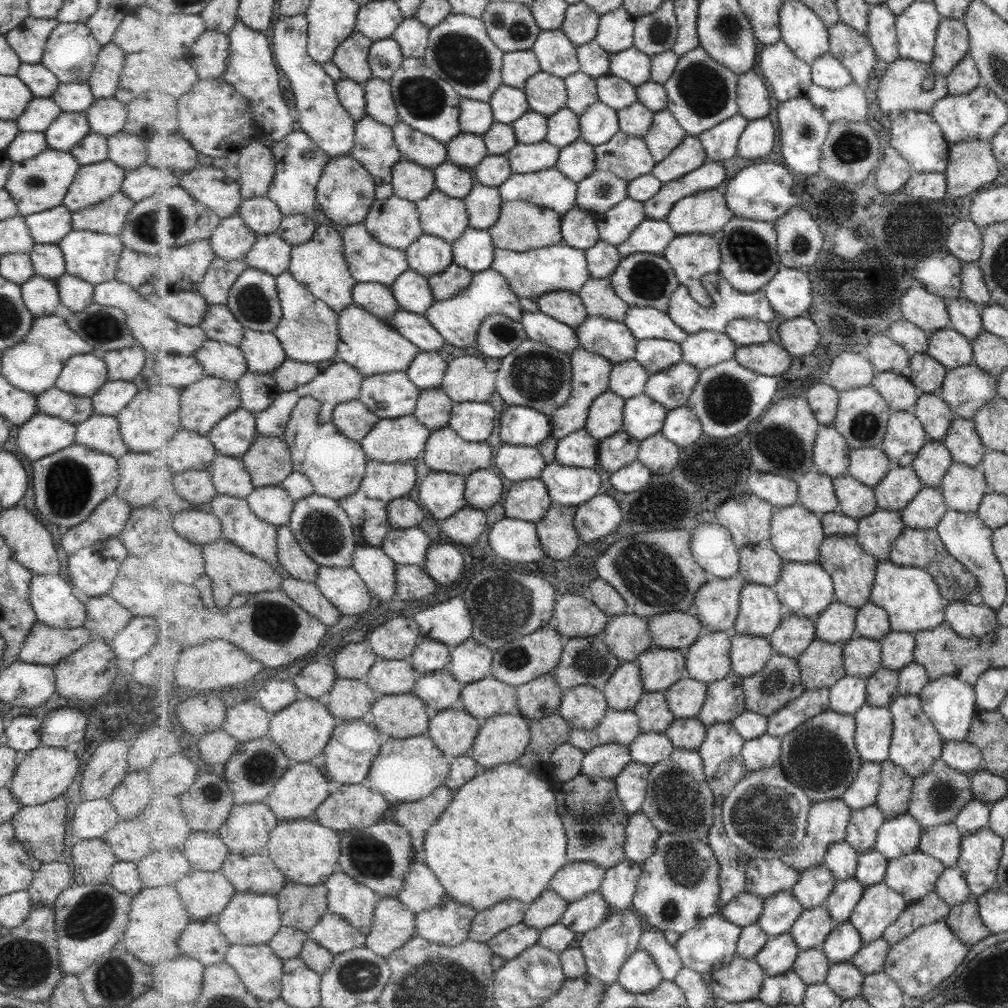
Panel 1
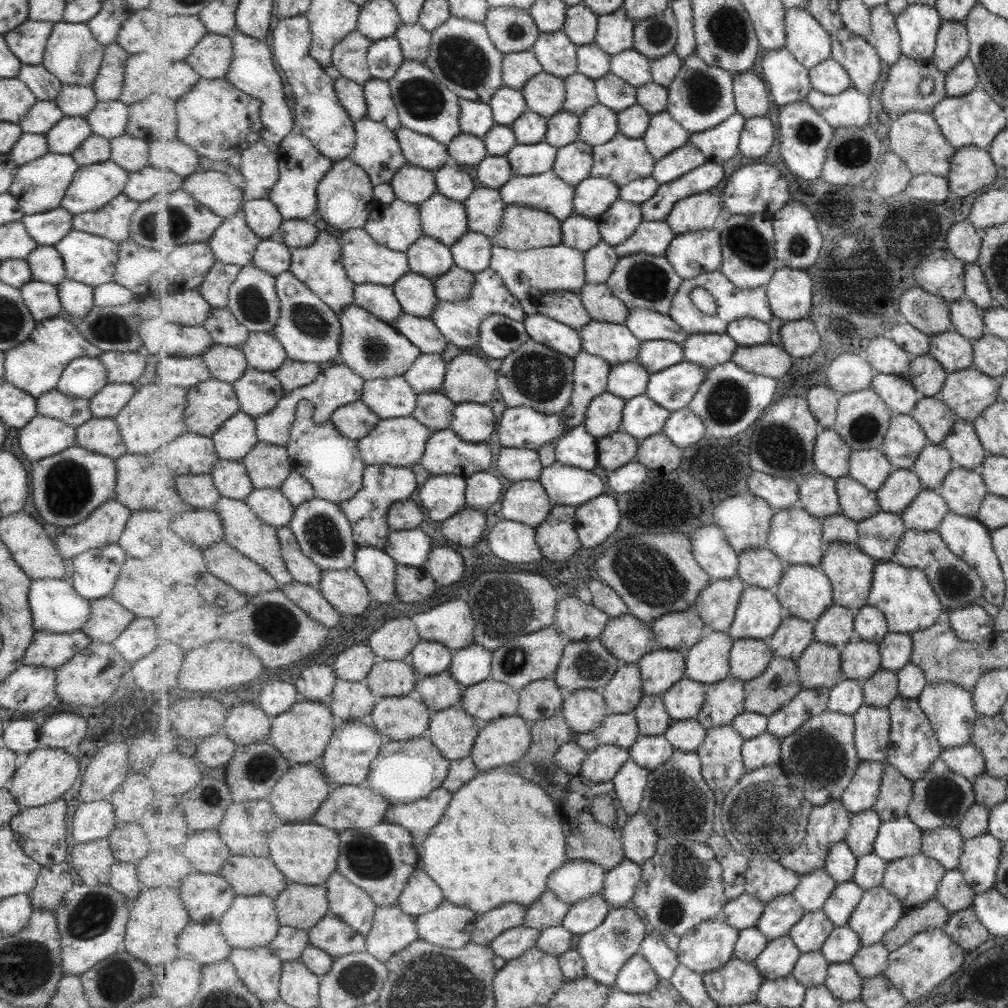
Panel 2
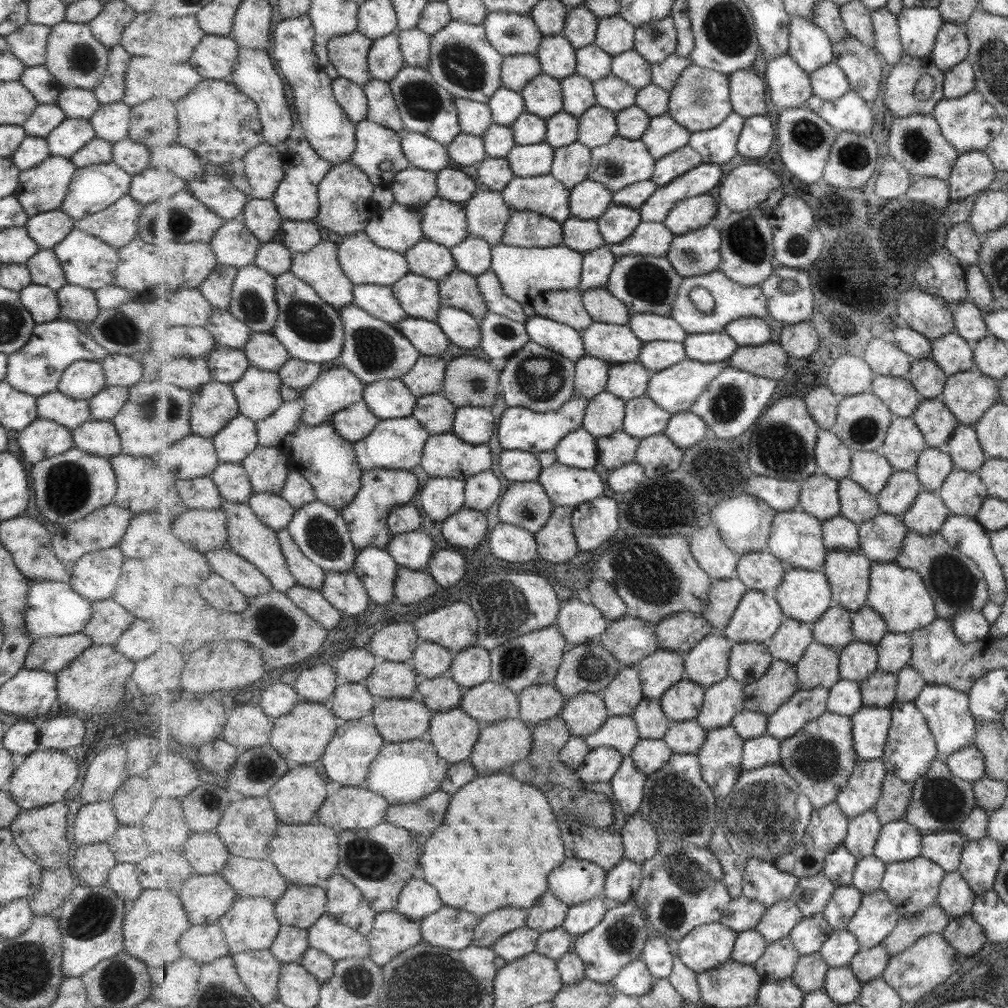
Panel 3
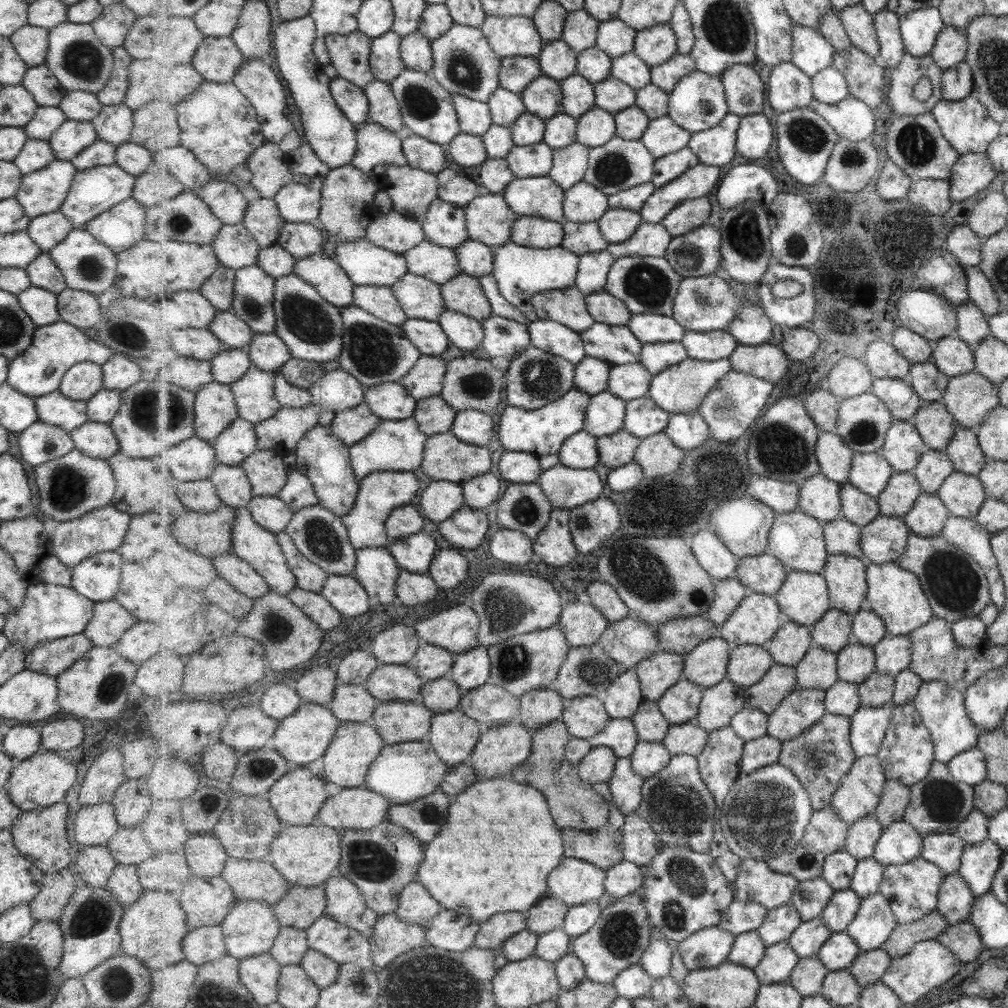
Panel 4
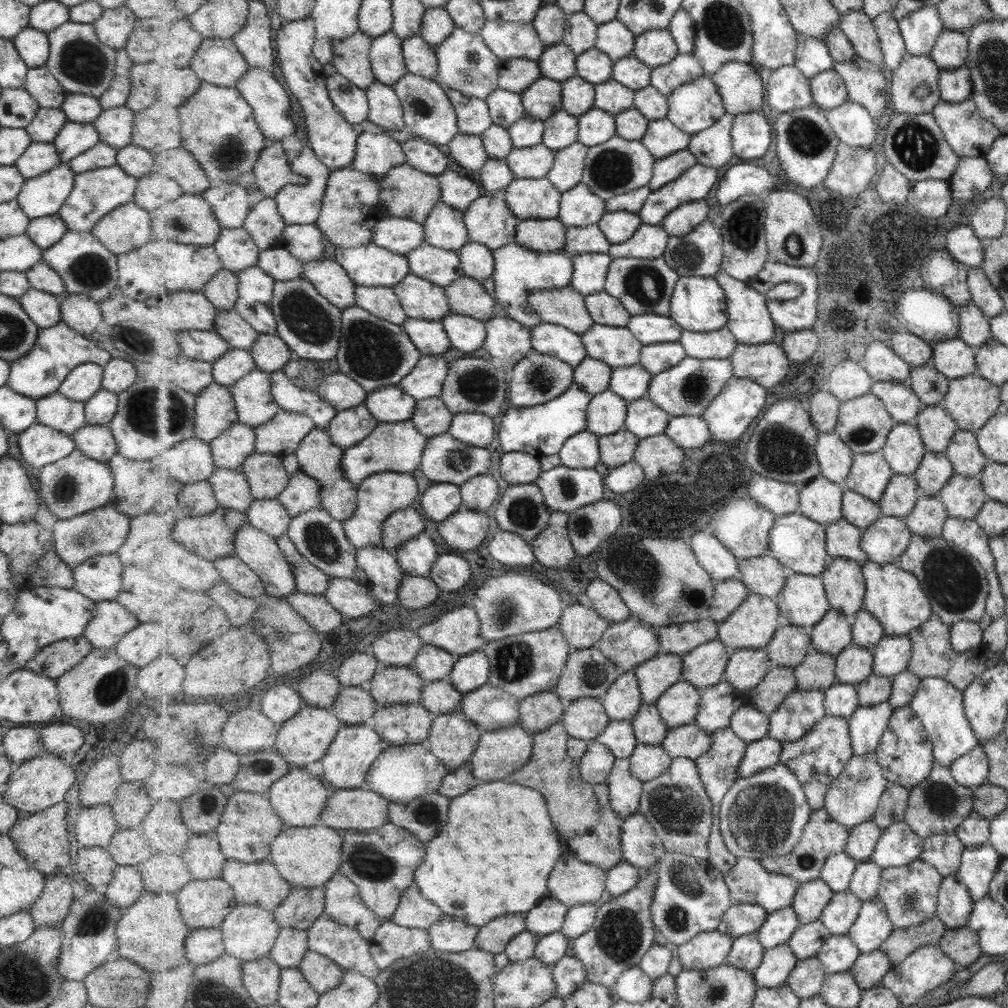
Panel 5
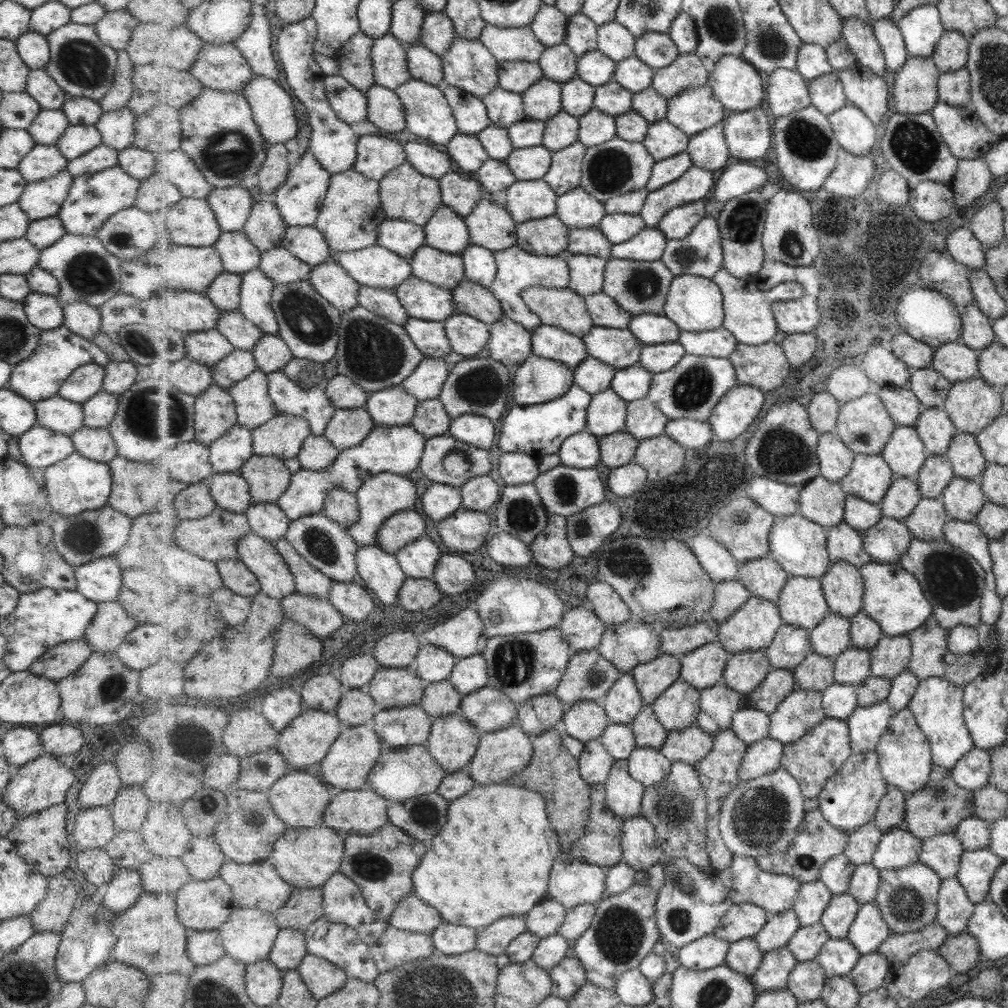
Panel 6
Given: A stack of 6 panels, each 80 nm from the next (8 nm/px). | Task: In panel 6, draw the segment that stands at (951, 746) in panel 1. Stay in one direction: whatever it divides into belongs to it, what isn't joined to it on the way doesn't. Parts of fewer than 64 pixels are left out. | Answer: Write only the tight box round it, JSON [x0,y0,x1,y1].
[950,747,989,792]

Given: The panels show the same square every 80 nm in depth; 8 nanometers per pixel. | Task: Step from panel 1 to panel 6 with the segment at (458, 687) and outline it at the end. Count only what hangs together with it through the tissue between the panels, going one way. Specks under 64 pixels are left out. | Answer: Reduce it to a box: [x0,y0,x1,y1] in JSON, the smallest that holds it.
[419,679,463,718]

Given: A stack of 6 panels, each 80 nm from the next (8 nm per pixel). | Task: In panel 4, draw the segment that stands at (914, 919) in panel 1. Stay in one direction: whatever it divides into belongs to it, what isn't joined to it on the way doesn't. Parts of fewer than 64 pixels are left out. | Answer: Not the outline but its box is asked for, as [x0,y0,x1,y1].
[882,910,949,958]

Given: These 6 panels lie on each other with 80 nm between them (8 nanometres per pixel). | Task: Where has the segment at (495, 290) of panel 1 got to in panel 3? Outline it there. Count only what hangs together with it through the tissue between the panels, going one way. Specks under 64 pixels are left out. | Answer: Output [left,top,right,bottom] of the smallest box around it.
[436,270,528,348]

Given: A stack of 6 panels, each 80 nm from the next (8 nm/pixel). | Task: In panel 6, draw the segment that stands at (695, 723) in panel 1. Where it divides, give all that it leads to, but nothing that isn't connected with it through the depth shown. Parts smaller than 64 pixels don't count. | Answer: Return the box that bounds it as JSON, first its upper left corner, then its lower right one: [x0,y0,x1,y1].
[660,725,714,765]

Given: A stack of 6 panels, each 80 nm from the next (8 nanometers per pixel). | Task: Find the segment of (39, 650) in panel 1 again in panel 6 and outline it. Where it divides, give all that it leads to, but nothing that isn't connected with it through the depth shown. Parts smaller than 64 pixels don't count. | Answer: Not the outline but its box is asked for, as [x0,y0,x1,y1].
[28,639,92,682]

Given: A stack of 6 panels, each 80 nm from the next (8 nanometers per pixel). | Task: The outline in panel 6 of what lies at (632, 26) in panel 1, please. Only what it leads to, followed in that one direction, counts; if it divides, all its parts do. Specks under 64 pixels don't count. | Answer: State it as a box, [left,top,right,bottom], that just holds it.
[598,20,636,63]

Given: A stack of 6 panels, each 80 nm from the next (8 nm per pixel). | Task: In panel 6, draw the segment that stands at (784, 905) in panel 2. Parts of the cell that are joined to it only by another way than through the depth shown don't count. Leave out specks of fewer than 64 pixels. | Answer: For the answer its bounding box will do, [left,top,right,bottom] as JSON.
[755,909,801,953]

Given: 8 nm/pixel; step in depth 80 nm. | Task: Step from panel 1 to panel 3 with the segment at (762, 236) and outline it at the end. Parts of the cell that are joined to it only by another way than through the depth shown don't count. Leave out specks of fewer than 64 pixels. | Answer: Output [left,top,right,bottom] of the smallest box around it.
[720,208,775,286]

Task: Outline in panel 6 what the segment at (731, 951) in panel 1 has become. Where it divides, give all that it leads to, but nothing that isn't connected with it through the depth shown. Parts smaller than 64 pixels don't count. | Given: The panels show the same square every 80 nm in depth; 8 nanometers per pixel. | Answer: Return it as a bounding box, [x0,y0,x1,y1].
[677,934,731,970]

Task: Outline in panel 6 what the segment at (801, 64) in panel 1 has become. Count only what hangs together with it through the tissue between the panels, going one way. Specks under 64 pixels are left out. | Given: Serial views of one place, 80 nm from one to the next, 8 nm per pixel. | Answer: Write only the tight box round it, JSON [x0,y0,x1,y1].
[769,68,812,117]

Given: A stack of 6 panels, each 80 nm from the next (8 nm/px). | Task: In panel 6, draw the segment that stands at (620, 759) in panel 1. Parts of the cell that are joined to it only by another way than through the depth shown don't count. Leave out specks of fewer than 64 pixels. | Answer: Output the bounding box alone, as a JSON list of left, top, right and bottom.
[580,740,615,786]

